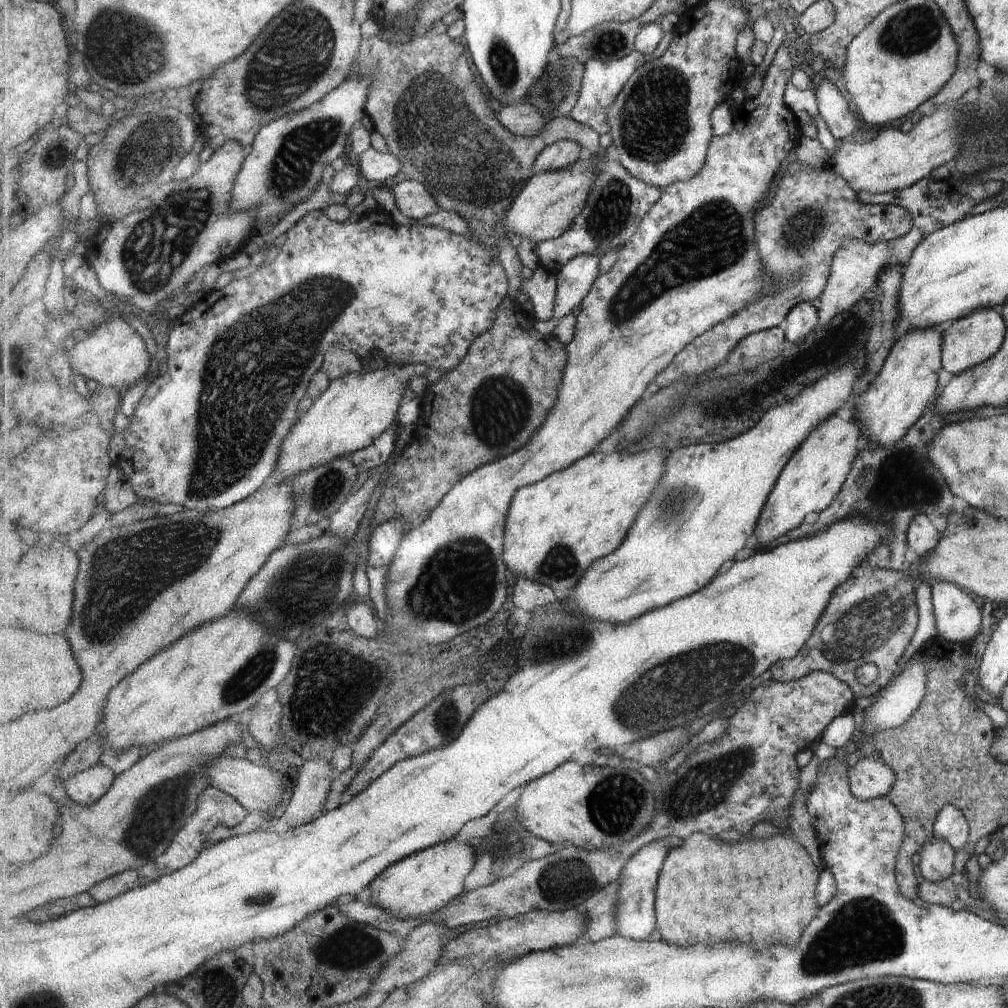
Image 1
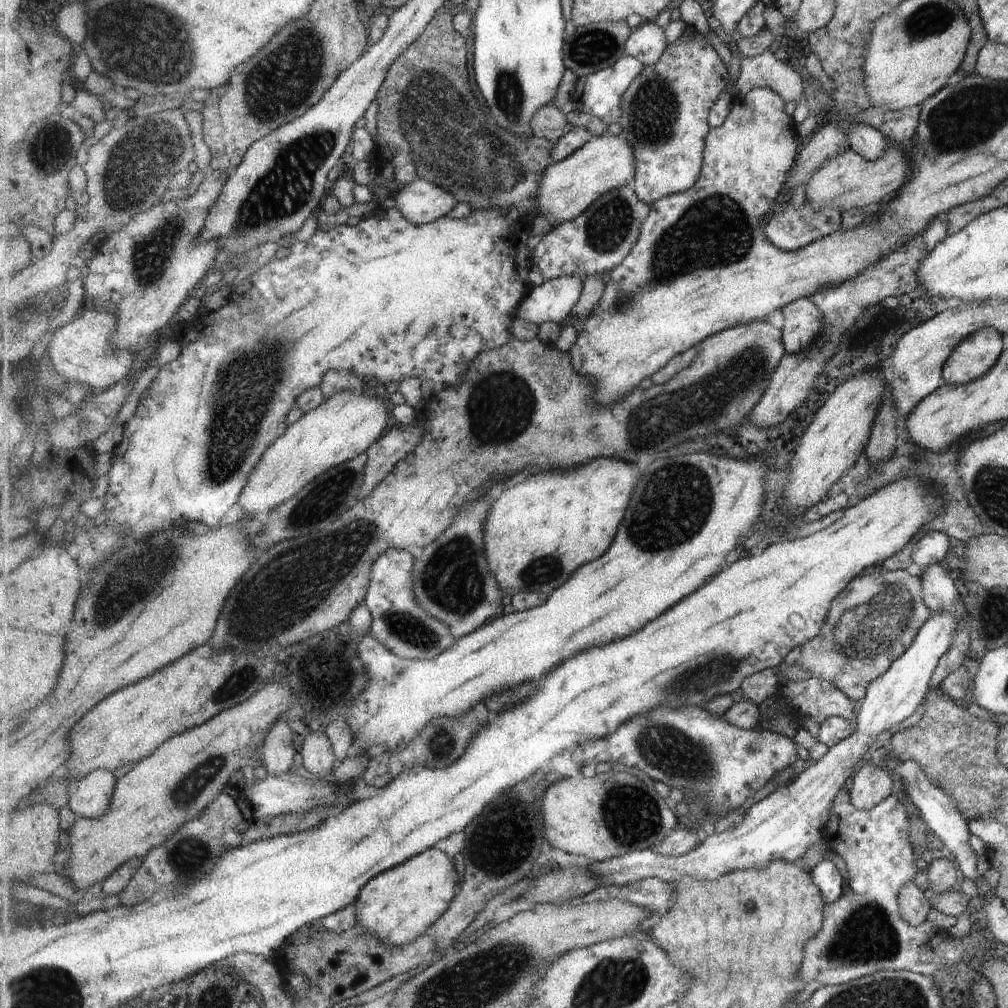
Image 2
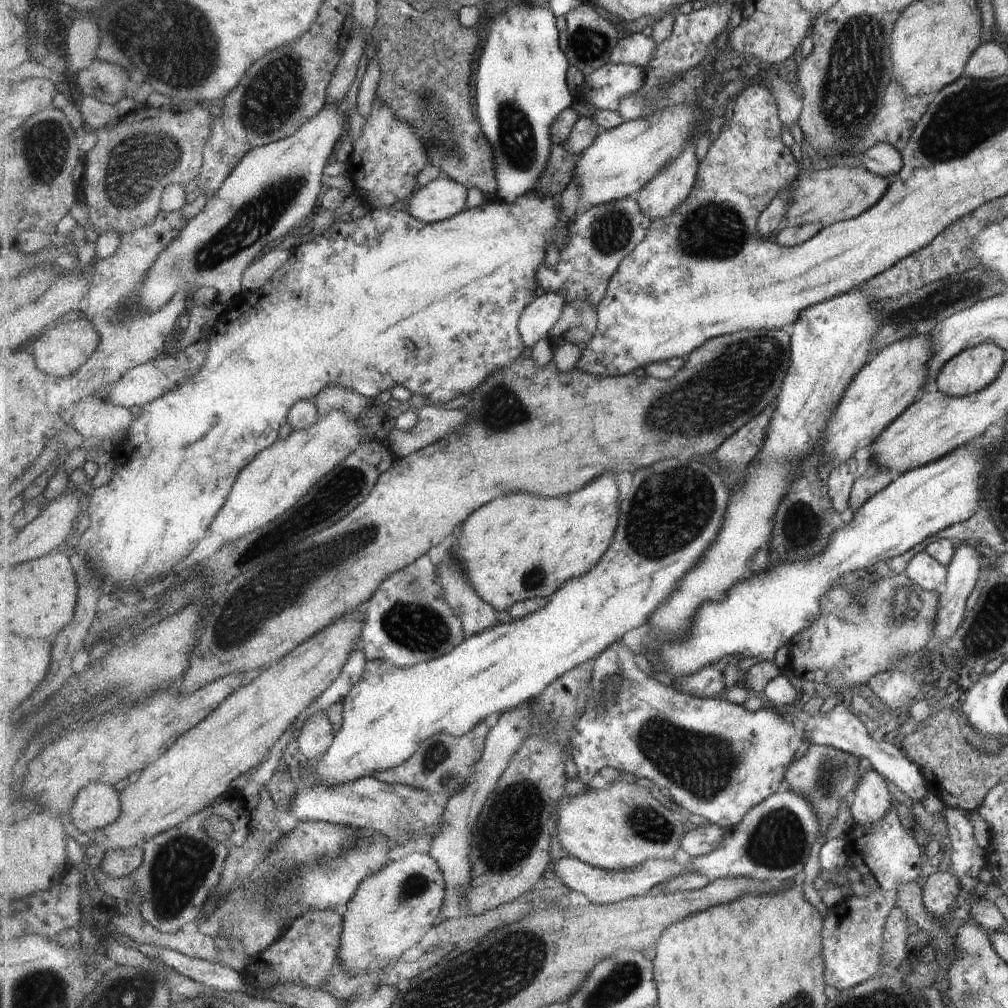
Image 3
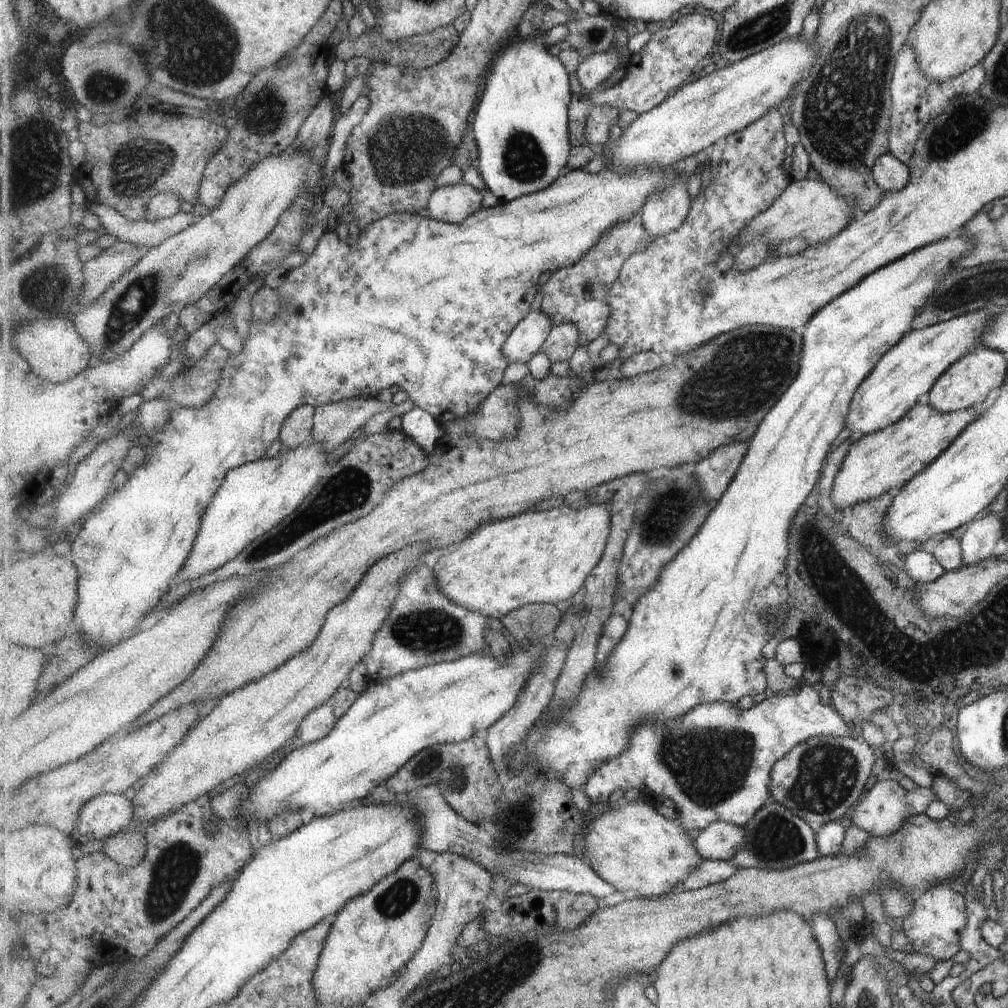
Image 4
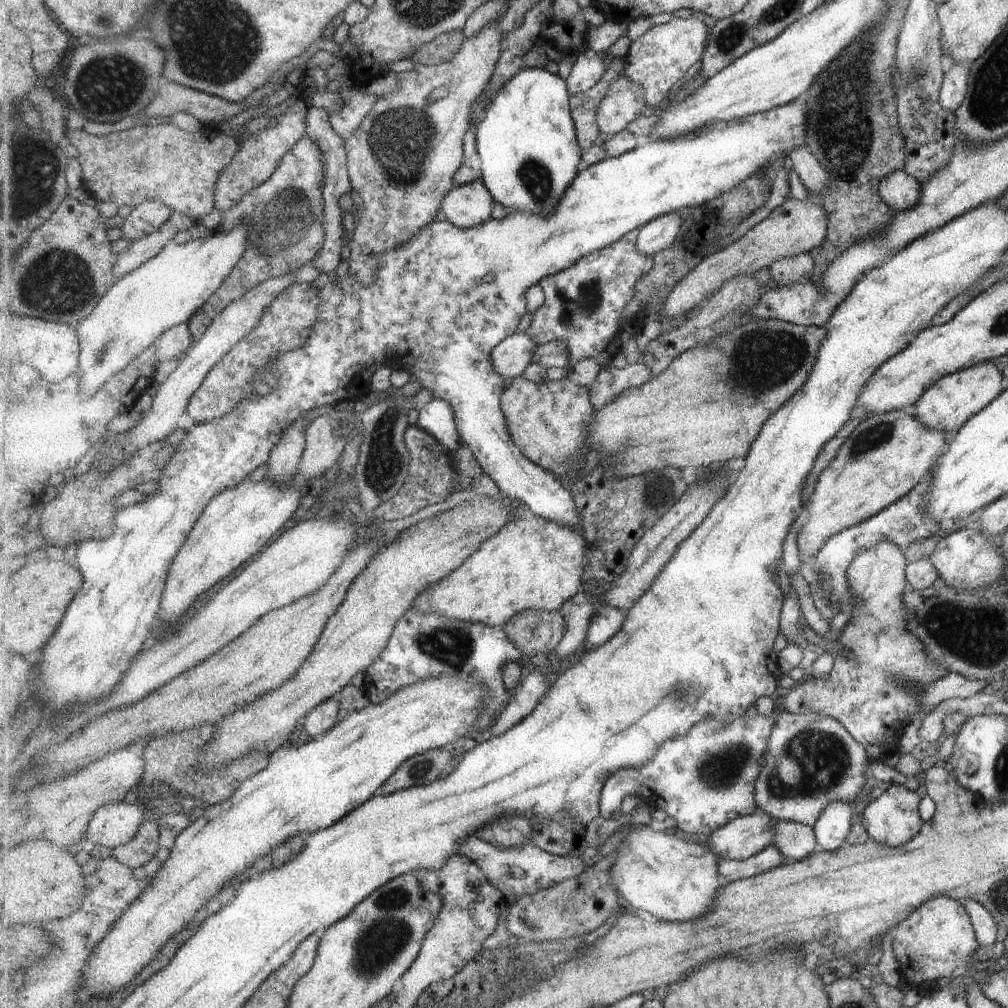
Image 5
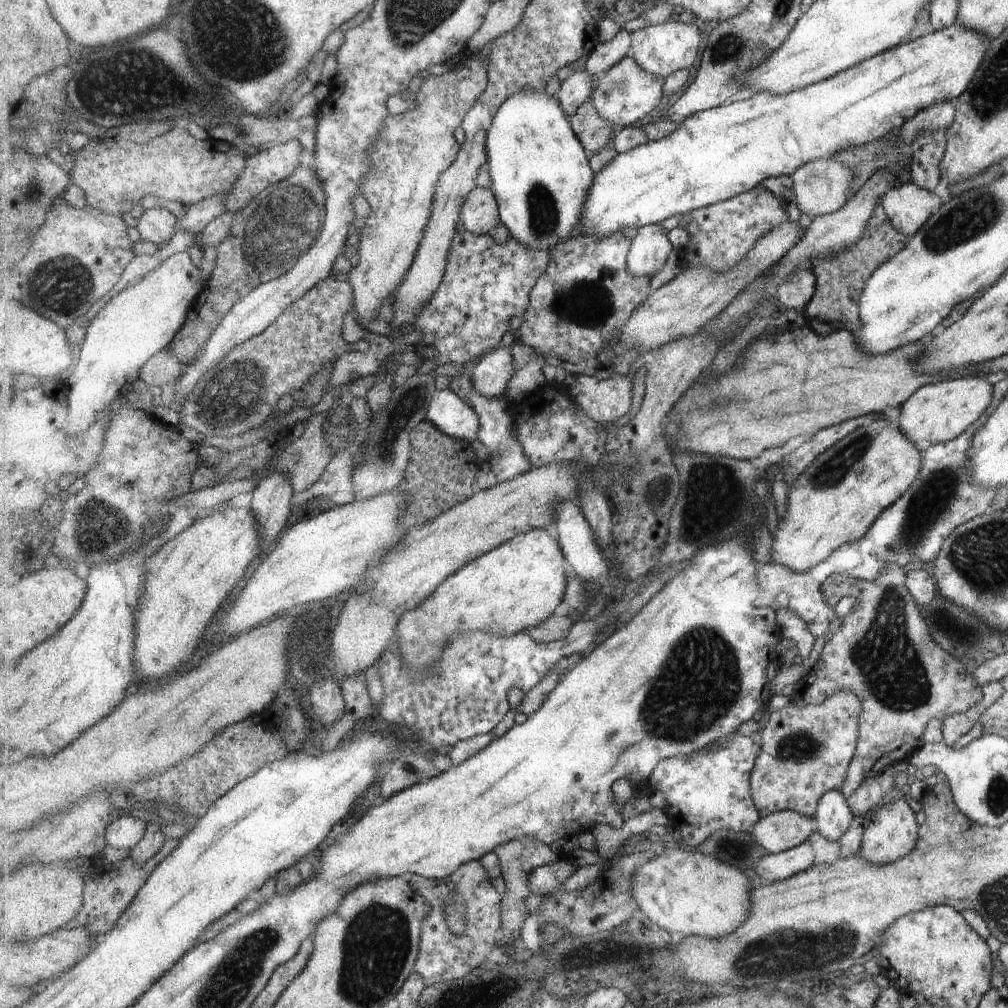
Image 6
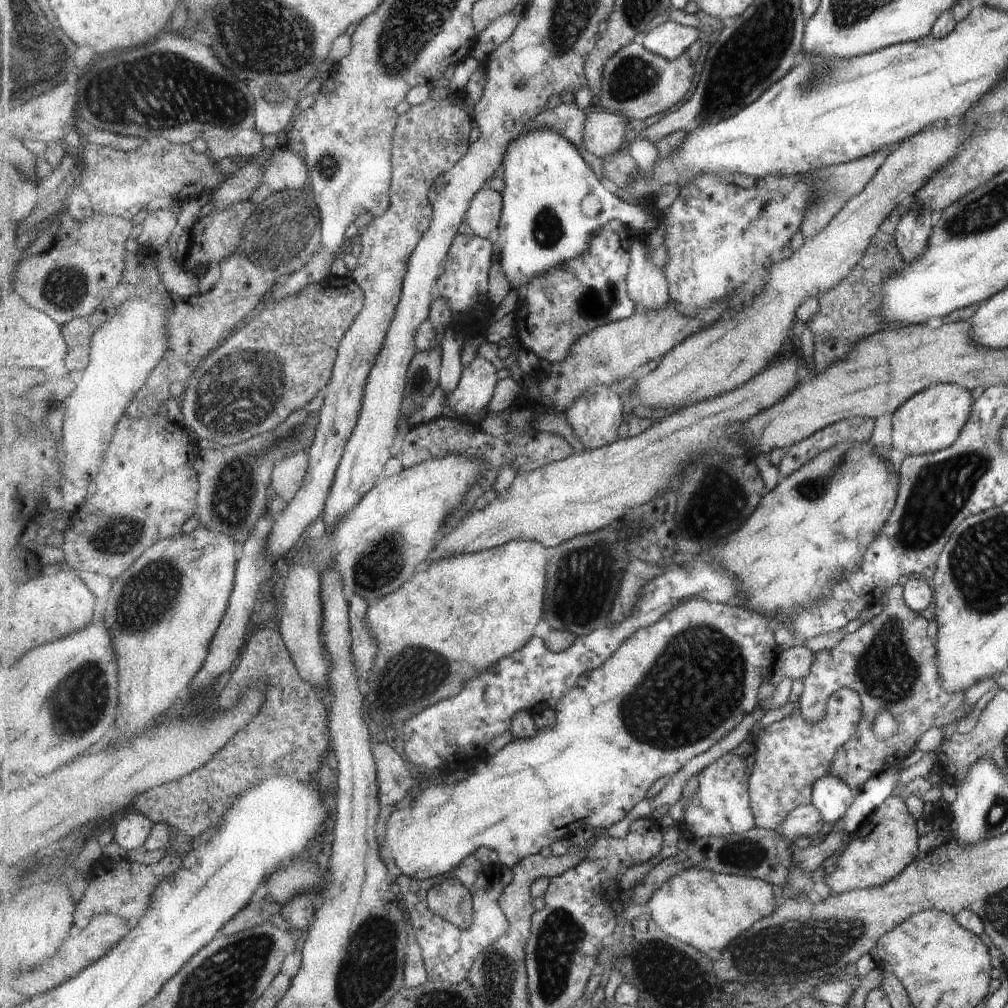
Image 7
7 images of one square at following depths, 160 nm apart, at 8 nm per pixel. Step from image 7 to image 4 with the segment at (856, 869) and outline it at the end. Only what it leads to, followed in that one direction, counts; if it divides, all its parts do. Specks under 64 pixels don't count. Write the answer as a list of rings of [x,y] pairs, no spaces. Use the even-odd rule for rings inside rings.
[[[884,780],[873,783],[866,794],[861,794],[859,804],[852,808],[853,811],[848,816],[851,825],[867,832],[871,837],[884,837],[897,832],[900,824],[903,824],[906,818],[923,815],[933,800],[936,800],[936,796],[931,789],[916,787],[912,791],[906,791],[897,785],[896,781]]]

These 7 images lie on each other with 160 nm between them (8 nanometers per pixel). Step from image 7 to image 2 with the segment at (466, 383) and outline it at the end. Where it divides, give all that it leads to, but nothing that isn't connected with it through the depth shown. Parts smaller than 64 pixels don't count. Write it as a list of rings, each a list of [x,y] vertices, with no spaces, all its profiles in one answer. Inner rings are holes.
[[[566,276],[531,288],[517,308],[517,321],[531,322],[537,327],[551,321],[563,322],[579,302],[584,282],[581,277]]]

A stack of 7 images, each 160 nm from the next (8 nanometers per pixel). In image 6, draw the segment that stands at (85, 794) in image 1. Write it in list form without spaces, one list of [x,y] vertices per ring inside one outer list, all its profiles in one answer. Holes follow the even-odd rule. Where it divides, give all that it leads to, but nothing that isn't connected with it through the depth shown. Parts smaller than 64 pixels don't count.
[[[136,813],[123,814],[110,823],[106,830],[108,845],[113,848],[130,850],[137,846],[146,834],[147,821],[139,818]]]

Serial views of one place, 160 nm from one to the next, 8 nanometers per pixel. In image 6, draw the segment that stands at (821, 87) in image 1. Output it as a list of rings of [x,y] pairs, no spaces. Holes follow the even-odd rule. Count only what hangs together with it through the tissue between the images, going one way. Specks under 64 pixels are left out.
[[[903,183],[889,189],[880,198],[881,208],[891,226],[904,237],[913,236],[927,217],[939,208],[941,200],[931,191]]]

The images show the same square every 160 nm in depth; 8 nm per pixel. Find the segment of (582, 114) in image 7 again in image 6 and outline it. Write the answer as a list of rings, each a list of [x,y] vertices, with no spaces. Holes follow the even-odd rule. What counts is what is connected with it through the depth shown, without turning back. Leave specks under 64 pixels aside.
[[[587,70],[571,74],[565,80],[557,93],[562,109],[571,118],[583,104],[591,100],[596,81],[589,76]]]

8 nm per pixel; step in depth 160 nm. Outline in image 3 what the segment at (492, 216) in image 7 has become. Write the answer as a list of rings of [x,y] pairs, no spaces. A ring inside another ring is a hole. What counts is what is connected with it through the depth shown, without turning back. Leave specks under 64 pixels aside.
[[[447,176],[427,183],[406,200],[407,210],[426,223],[444,221],[466,209],[468,188]]]

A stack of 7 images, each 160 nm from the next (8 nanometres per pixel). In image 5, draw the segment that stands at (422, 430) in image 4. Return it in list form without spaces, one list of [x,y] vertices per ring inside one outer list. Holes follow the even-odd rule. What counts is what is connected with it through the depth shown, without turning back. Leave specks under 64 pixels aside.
[[[433,398],[419,410],[417,426],[427,429],[450,451],[458,451],[465,446],[463,435],[458,427],[455,411],[445,399]]]

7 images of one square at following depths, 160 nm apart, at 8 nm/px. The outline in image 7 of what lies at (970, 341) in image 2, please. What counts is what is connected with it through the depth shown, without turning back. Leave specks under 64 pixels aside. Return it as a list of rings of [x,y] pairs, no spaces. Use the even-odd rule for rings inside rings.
[[[931,385],[908,398],[891,414],[891,445],[898,457],[912,457],[932,453],[953,444],[970,411],[970,391],[957,385]]]

